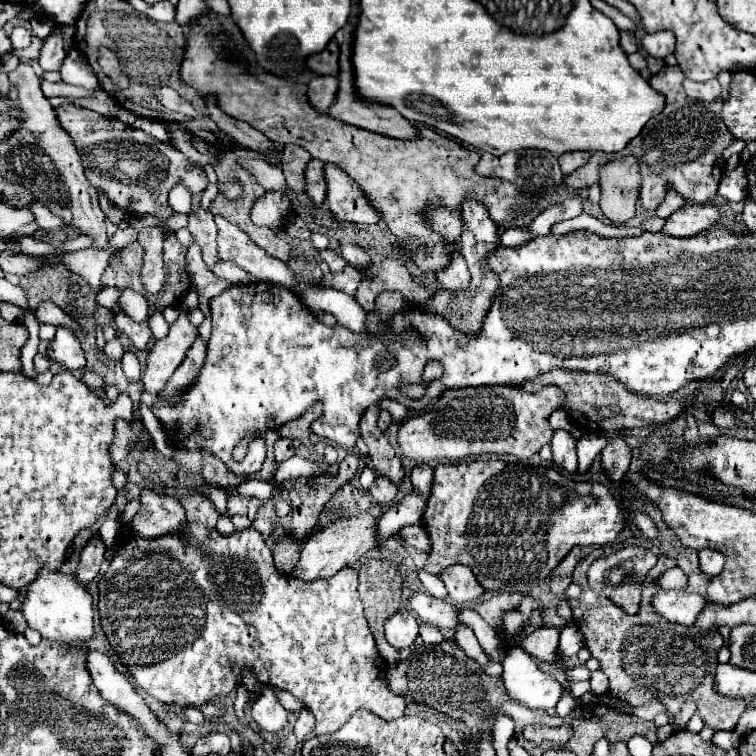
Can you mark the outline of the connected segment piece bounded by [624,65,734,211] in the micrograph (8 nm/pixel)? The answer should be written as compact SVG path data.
M664 65L648 83L666 97L666 107L624 149L624 155L638 157L642 167L642 205L646 211L654 211L664 201L668 189L682 195L688 203L708 203L716 195L724 175L722 151L734 141L722 123L720 105L686 99L686 93L682 93L682 69L678 65Z

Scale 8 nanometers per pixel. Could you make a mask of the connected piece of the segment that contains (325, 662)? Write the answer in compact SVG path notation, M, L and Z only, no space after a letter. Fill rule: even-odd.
M188 523L186 533L164 535L164 537L152 539L152 541L140 541L138 537L132 541L126 541L124 547L110 561L110 567L104 573L104 577L98 581L98 589L100 589L98 613L100 613L102 629L104 629L110 645L114 649L118 649L116 655L120 657L120 661L128 669L128 673L134 677L134 681L148 695L156 697L162 703L174 703L178 707L182 707L182 705L200 707L204 703L220 699L224 695L228 695L234 689L234 685L240 683L242 667L250 667L252 673L258 677L258 681L272 685L276 689L290 691L296 699L300 699L306 705L306 709L316 717L314 735L326 735L326 733L338 731L352 717L352 713L356 709L368 709L374 715L382 717L384 721L392 721L392 719L398 719L404 715L404 709L406 709L404 697L394 695L388 689L388 683L386 683L388 663L378 655L374 637L372 637L368 621L364 617L362 601L358 597L358 571L354 567L344 567L330 579L316 579L316 581L306 583L302 579L296 579L290 575L280 575L276 571L276 567L272 565L272 551L266 547L266 543L262 541L262 535L256 529L248 527L244 531L234 531L232 535L222 537L216 529L206 529L202 523L198 523L198 525Z

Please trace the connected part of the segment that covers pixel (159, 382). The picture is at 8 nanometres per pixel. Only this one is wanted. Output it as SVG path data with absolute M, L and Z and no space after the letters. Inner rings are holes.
M186 313L170 325L170 335L162 341L154 341L146 355L146 369L142 375L142 385L148 393L160 393L166 387L170 375L174 375L176 367L182 363L188 347L198 337L198 329L188 323Z

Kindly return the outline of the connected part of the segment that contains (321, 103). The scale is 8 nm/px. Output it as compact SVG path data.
M314 77L308 83L308 99L310 105L316 111L328 111L328 107L332 105L334 97L336 97L336 89L338 89L338 79L336 77Z

